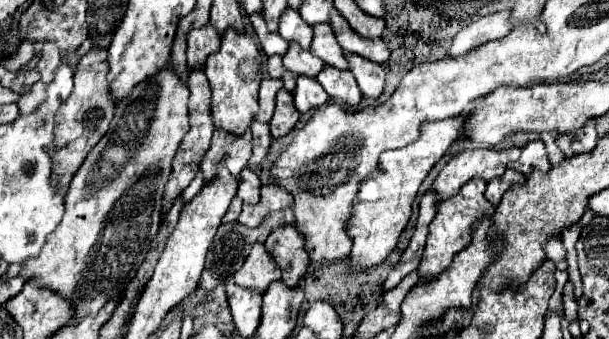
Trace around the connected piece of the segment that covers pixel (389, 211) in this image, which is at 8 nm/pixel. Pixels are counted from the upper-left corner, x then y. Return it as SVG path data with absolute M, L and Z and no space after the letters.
M465 115L425 123L417 141L409 143L403 149L381 153L377 173L371 173L371 177L359 185L359 193L353 201L353 211L347 221L347 233L353 241L353 249L349 255L351 269L367 271L385 263L387 255L397 247L399 237L407 227L407 221L411 217L411 205L423 179L429 175L431 167L447 153L451 143L459 137L463 121Z

